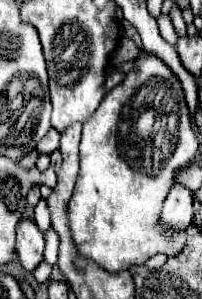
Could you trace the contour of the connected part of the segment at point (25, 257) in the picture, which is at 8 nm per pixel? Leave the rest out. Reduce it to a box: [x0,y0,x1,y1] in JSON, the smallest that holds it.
[16,219,44,271]

